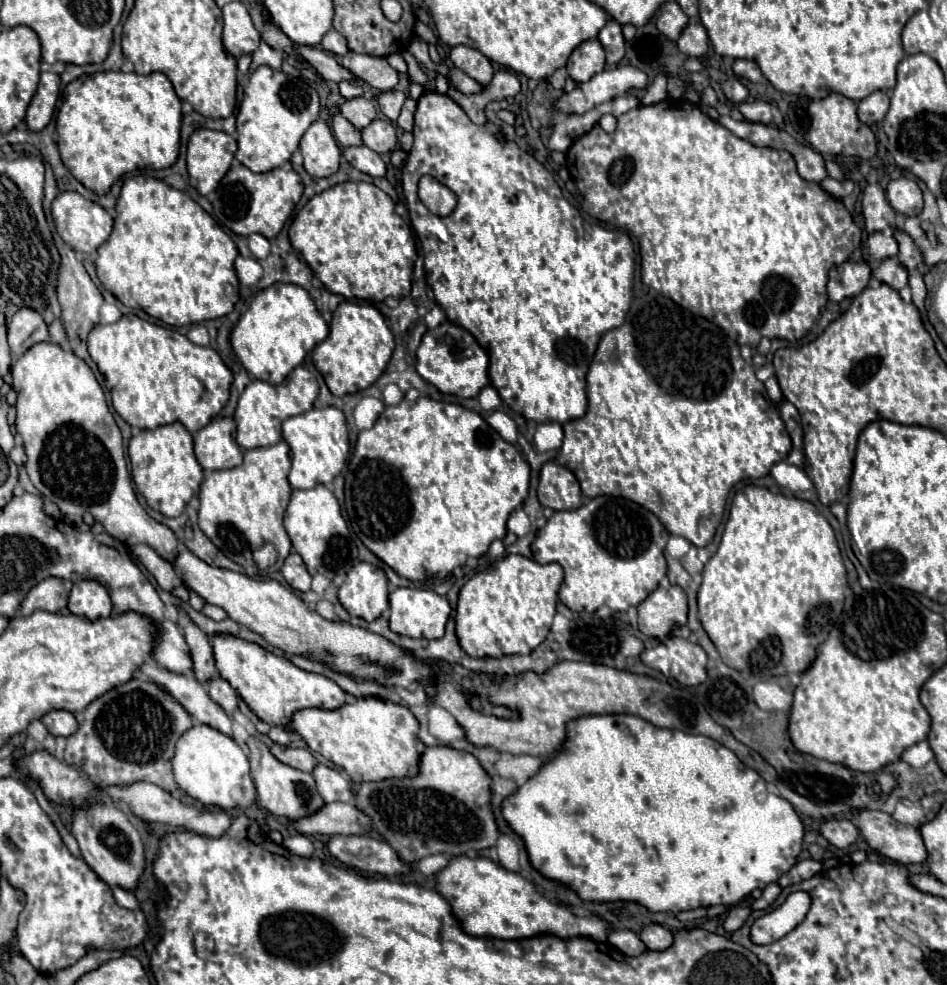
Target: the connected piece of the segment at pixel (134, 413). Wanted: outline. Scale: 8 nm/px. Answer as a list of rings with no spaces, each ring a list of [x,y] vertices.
[[[134,313],[116,323],[99,323],[88,335],[88,353],[112,393],[116,413],[138,429],[156,429],[180,421],[190,433],[200,431],[230,399],[232,373],[212,347],[190,343],[172,328],[150,323]]]

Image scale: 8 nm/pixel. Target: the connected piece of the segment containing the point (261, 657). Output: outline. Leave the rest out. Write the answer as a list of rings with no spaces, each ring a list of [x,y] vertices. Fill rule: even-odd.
[[[216,635],[212,637],[216,669],[222,679],[232,683],[244,703],[266,723],[280,725],[290,729],[292,717],[300,709],[318,707],[318,709],[338,709],[346,703],[346,693],[328,677],[318,673],[308,673],[290,663],[284,657],[276,657],[268,653],[256,643],[248,643],[244,639],[232,635]]]

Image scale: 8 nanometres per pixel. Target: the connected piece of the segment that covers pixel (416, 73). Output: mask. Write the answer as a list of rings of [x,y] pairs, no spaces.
[[[404,53],[404,59],[406,59],[406,63],[408,63],[408,79],[410,79],[412,83],[422,85],[422,87],[426,89],[426,85],[428,85],[428,77],[426,77],[424,71],[420,69],[418,61],[416,61],[412,55],[408,55],[408,53]]]

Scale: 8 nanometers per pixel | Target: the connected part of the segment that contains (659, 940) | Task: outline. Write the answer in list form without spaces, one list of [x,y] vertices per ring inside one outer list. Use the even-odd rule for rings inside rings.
[[[658,923],[646,925],[640,931],[640,939],[644,941],[644,945],[648,949],[654,949],[654,951],[664,951],[674,943],[674,935],[668,929],[664,929],[662,925],[658,925]]]

